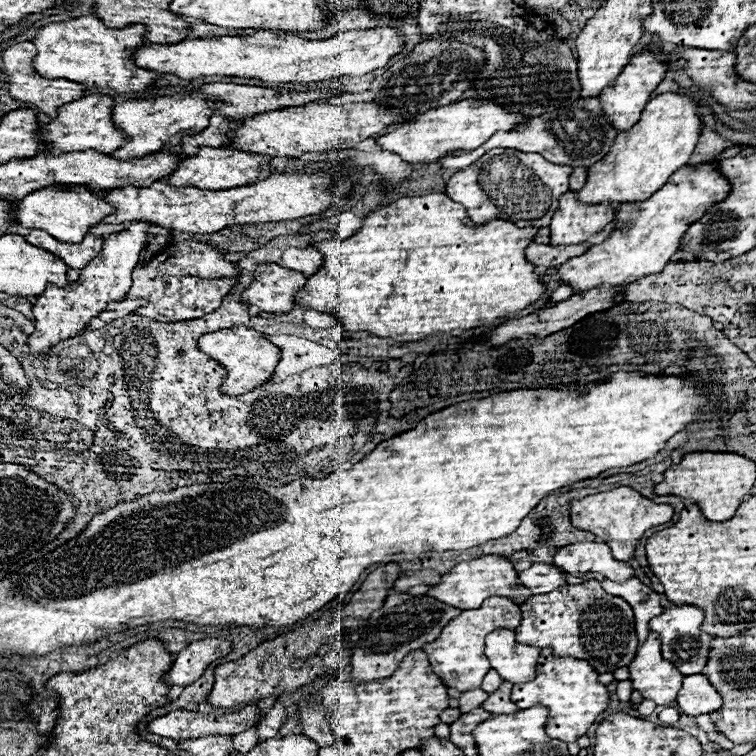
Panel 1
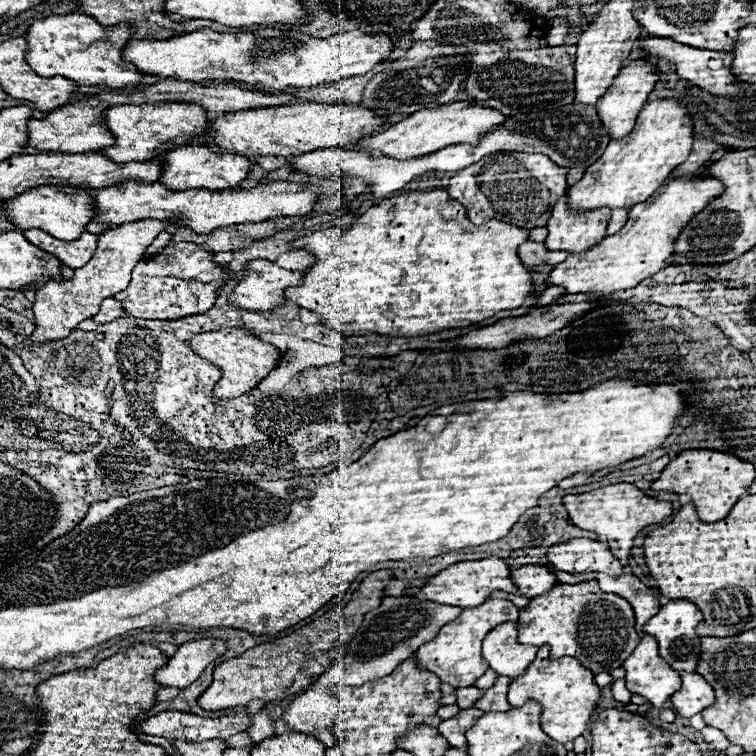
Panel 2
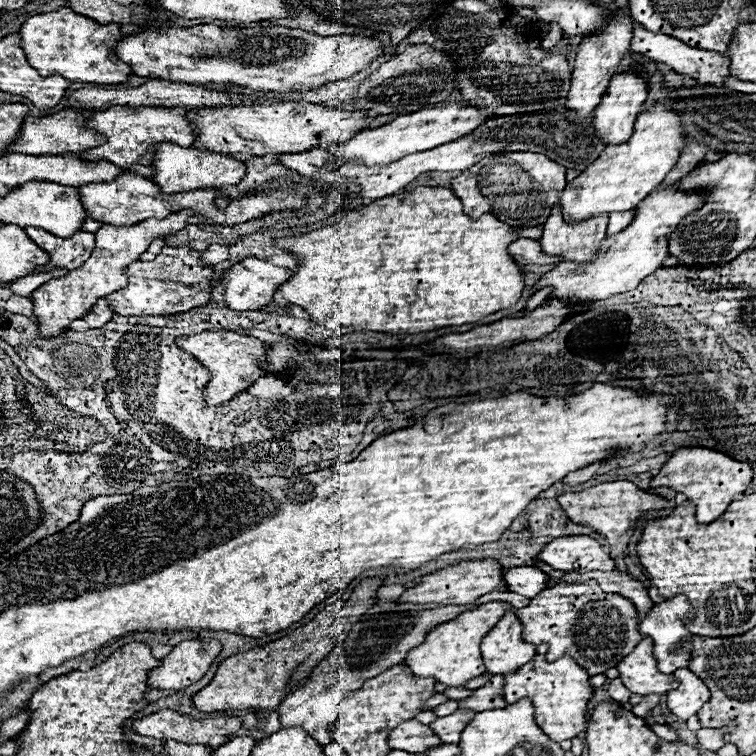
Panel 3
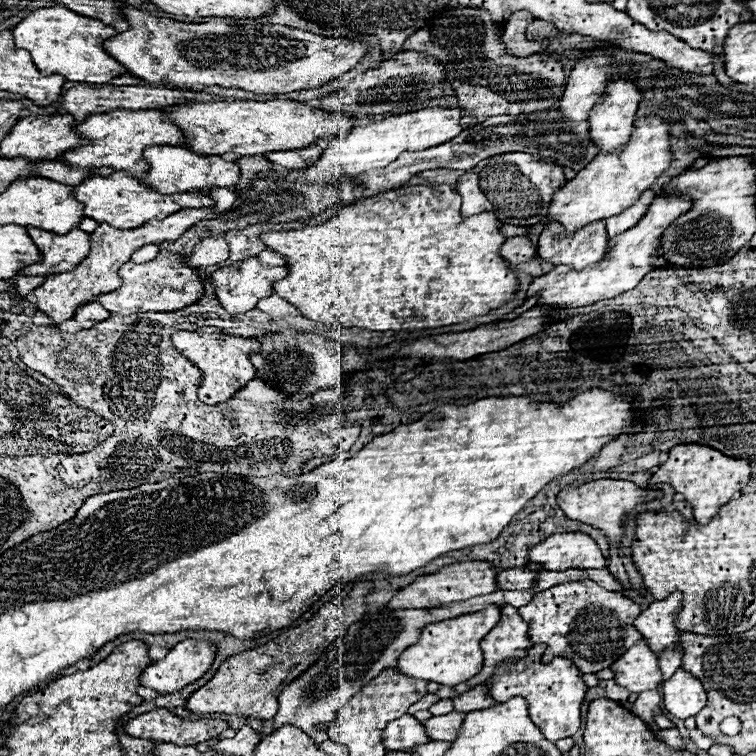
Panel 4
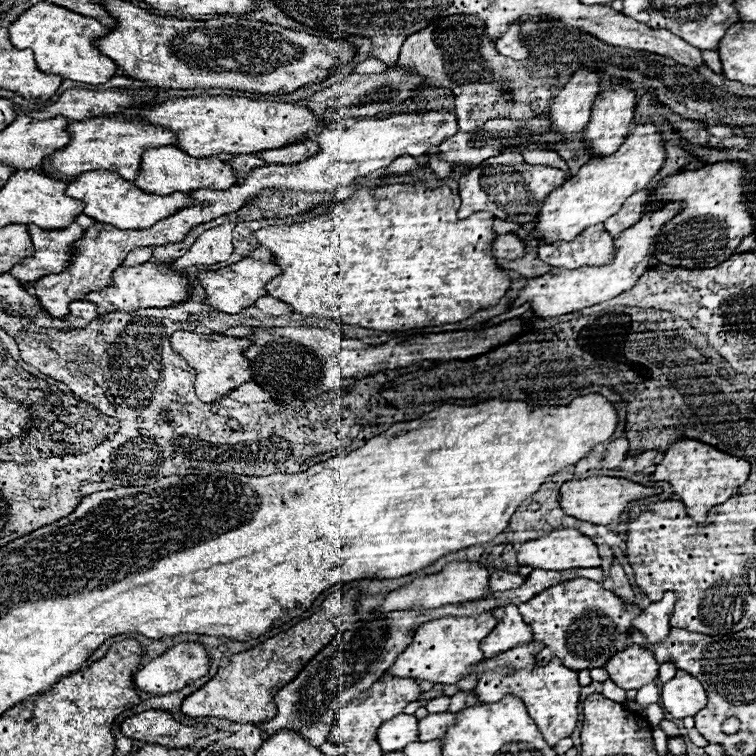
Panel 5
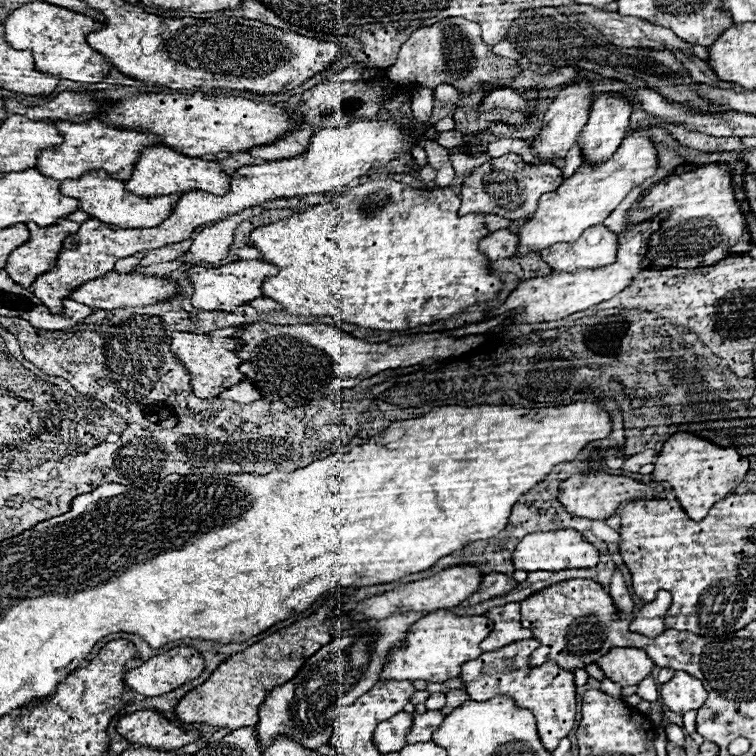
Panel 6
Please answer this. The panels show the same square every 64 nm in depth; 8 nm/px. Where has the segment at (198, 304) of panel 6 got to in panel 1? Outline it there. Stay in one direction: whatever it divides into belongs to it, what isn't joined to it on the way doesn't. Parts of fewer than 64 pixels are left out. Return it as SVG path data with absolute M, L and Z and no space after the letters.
M278 264L256 266L252 284L242 292L242 302L248 306L258 306L262 312L280 314L294 306L294 292L306 284L306 276L282 268Z

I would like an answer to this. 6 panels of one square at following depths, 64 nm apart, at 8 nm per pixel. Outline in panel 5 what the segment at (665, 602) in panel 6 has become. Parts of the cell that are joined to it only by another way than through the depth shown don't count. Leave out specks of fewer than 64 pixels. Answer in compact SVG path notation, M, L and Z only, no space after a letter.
M664 592L664 598L658 602L652 602L648 608L644 608L642 614L638 618L634 618L632 626L638 632L642 632L646 636L646 640L652 644L666 638L670 632L670 624L666 624L666 620L670 620L670 612L674 610L676 598L678 596L674 596L674 592Z

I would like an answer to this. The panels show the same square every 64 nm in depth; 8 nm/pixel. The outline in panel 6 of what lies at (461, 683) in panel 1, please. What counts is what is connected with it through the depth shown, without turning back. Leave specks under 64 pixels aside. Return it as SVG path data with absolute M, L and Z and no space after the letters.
M438 610L422 616L406 632L406 644L394 648L380 672L380 680L426 680L446 682L460 676L460 666L482 654L480 642L490 634L492 620L486 616L456 616L450 610Z

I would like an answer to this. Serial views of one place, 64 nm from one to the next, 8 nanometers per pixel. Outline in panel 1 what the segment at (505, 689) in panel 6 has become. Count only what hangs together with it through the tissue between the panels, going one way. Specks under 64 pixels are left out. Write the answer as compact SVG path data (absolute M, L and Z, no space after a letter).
M542 648L534 680L526 684L514 684L510 698L518 708L530 708L534 704L546 706L546 734L562 742L576 742L580 736L584 736L588 726L596 722L596 716L604 712L610 702L606 686L598 682L598 674L594 672L594 668L590 668L590 664L586 664L584 660L556 658L552 656L550 648Z

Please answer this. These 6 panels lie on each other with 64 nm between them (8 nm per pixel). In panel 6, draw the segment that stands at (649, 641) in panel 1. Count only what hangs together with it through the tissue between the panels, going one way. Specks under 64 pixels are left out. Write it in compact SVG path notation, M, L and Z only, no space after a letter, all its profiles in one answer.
M610 648L610 652L604 654L596 664L620 686L640 684L654 668L654 662L644 650L638 648Z

